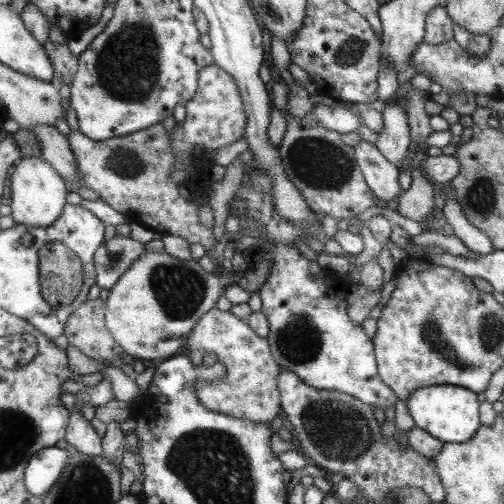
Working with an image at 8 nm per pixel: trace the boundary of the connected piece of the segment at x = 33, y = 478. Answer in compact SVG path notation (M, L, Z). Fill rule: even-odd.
M56 446L42 448L28 460L25 467L24 485L33 496L41 497L61 476L63 467L67 465L68 453Z

